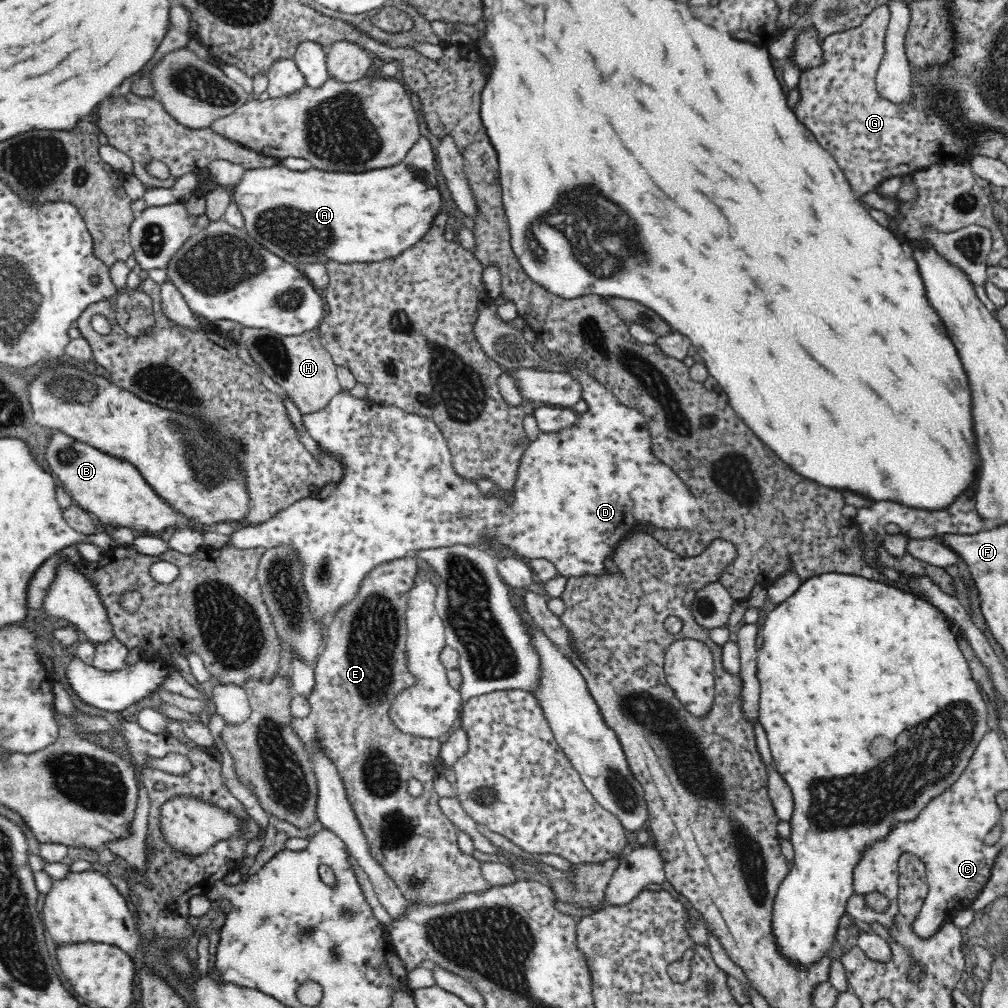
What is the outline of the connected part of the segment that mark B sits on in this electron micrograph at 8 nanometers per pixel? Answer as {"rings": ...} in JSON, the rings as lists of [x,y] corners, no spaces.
{"rings":[[[62,431],[55,432],[45,456],[50,466],[48,470],[64,482],[64,489],[84,510],[96,514],[104,524],[112,524],[114,528],[126,526],[131,530],[152,533],[177,530],[182,526],[178,509],[154,491],[132,462],[102,452]]]}

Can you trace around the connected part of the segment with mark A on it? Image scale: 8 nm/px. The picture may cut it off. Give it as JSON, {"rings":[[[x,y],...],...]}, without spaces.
{"rings":[[[422,136],[404,160],[392,168],[377,168],[360,174],[326,172],[314,167],[300,172],[282,164],[270,168],[246,168],[242,182],[232,187],[232,200],[243,214],[247,234],[298,270],[308,264],[326,266],[331,261],[355,264],[394,259],[414,249],[428,234],[436,216],[443,210],[442,196],[436,183],[436,160],[430,140]]]}

